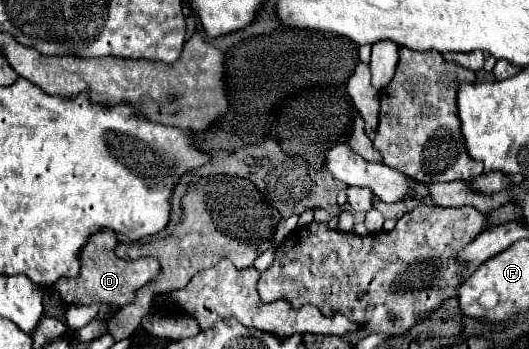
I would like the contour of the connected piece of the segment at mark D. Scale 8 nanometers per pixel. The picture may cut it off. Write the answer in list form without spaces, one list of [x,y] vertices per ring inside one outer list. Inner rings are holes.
[[[105,229],[95,233],[89,243],[81,251],[81,273],[79,277],[63,277],[59,279],[53,289],[57,289],[63,301],[71,305],[91,305],[91,303],[111,303],[117,307],[125,307],[135,299],[135,291],[159,275],[159,263],[153,257],[137,259],[137,261],[123,261],[115,255],[115,247],[119,239],[113,231]]]

